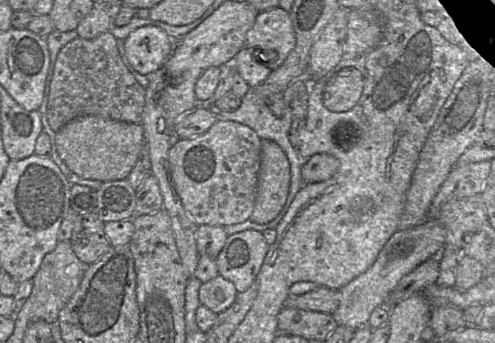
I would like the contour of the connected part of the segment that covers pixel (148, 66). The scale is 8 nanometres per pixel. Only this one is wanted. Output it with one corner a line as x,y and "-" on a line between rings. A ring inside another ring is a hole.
145,25
127,36
124,48
132,67
140,74
147,75
164,67
175,48
175,42
163,29

